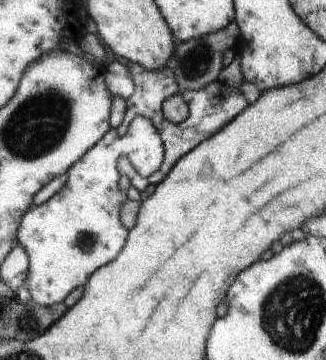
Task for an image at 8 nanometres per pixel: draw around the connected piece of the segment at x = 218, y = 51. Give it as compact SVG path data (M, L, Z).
M233 20L225 28L185 42L177 42L173 56L168 60L168 68L173 71L177 84L184 91L198 91L218 80L223 69L223 54L227 49L234 48L240 39L240 30Z

